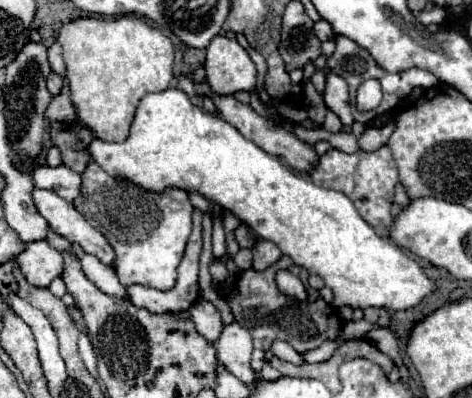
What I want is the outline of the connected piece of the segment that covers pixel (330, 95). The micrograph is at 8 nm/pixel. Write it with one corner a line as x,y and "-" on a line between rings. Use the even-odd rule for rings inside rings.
327,72
327,88
325,88
325,104
329,110
333,110
343,124
351,126
353,124
353,116
351,116
351,104
349,104
349,94
347,94
347,82
333,74

